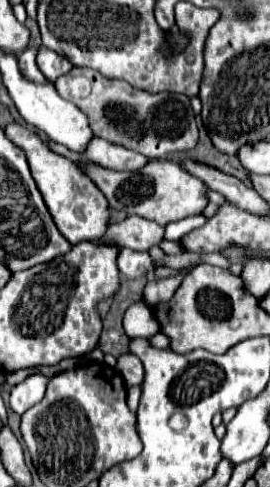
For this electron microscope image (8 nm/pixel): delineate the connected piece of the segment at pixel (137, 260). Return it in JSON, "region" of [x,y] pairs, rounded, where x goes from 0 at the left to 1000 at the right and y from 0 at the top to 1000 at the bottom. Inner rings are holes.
{"region":[[[448,509],[448,513],[441,513],[433,546],[441,546],[441,559],[448,559],[463,571],[485,571],[485,575],[500,575],[500,571],[559,559],[559,550],[567,550],[552,517],[485,513],[485,509]]]}

